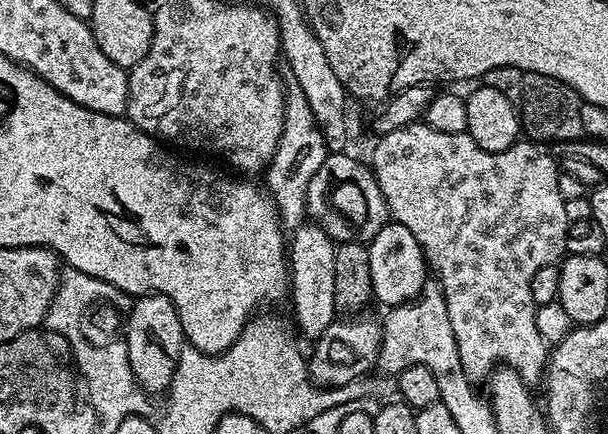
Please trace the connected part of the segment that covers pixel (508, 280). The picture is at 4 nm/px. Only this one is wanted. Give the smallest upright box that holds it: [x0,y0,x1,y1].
[369,123,569,387]

